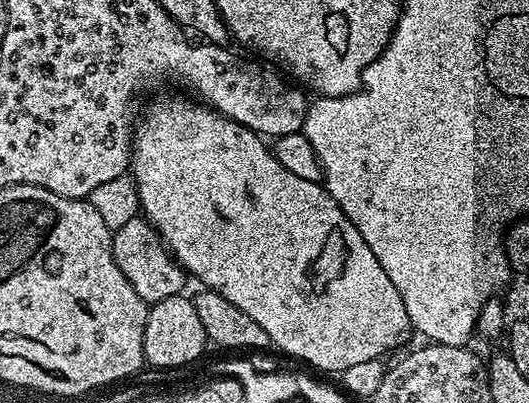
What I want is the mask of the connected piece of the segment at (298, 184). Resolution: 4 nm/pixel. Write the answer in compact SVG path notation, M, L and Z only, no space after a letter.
M186 95L183 96L167 96L164 100L157 100L148 108L144 116L142 113L141 119L133 129L131 163L129 165L129 175L135 185L135 192L139 195L139 207L142 215L155 227L156 232L163 239L163 245L167 247L168 252L174 256L188 277L195 279L196 276L203 283L202 287L204 289L221 294L221 298L227 299L228 302L233 302L233 306L237 306L237 310L245 310L245 314L249 314L249 318L253 318L253 322L257 322L257 326L261 326L261 330L265 330L265 334L269 334L271 343L276 349L279 347L281 351L288 352L289 355L296 356L297 359L304 360L305 363L312 364L313 367L320 368L323 372L341 374L345 370L349 370L349 366L358 366L361 362L369 362L370 360L386 357L386 352L393 351L406 338L407 332L410 333L412 331L409 314L407 313L407 304L401 298L397 286L393 286L393 282L389 282L389 274L385 274L385 269L381 267L381 262L377 262L373 250L369 250L369 242L365 242L365 238L361 238L357 226L353 226L353 222L349 222L349 218L345 218L341 206L337 206L337 202L328 194L326 187L322 183L305 182L305 178L297 178L297 174L292 174L290 170L285 170L285 166L281 166L281 162L277 162L277 158L274 151L269 147L268 141L260 136L259 133L252 130L252 128L241 126L237 121L230 120L227 116L222 116L220 112L207 107L206 103L200 102L198 99L188 98Z

